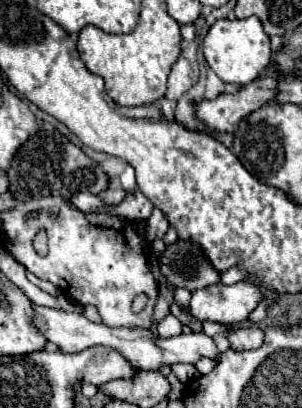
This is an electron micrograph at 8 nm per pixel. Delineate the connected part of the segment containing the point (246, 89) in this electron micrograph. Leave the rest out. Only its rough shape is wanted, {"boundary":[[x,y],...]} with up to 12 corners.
{"boundary":[[273,66],[235,94],[199,102],[195,118],[233,134],[273,98]]}

